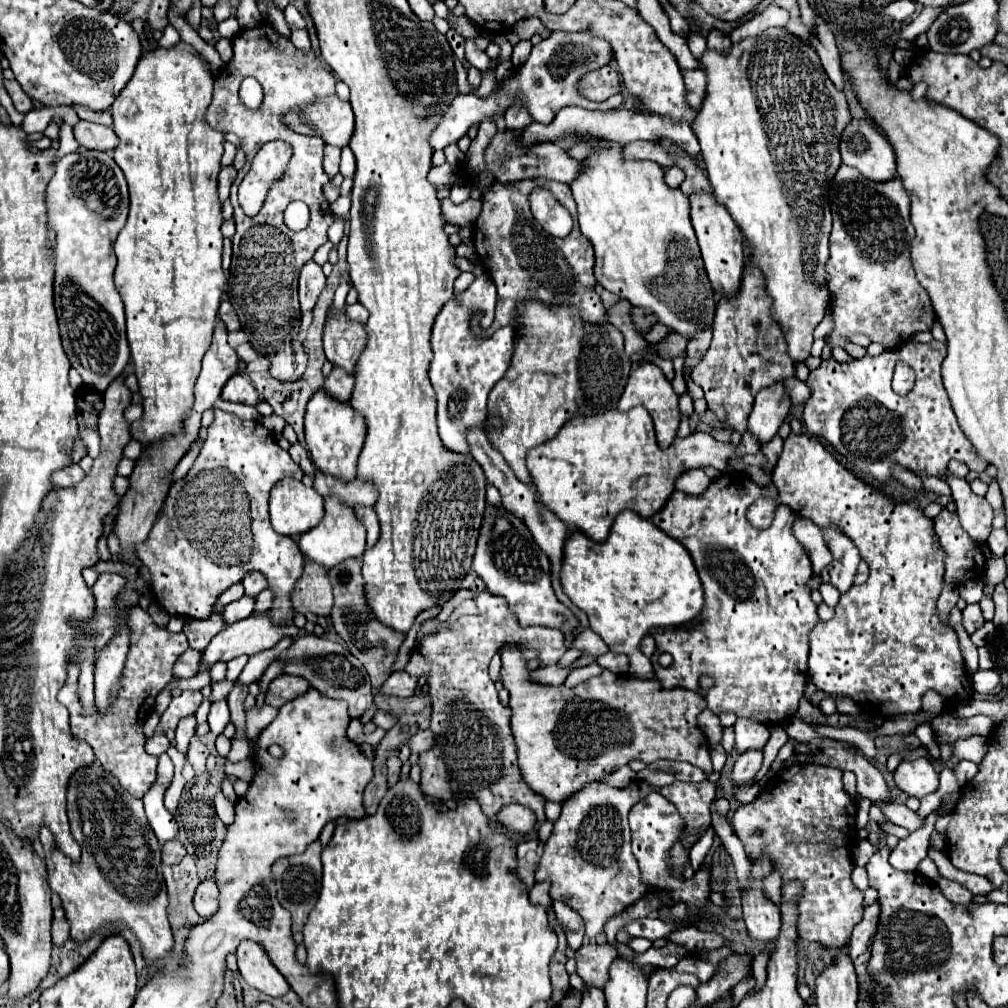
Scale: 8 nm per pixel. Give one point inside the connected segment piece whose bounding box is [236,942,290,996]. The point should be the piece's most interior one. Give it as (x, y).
(254, 965)

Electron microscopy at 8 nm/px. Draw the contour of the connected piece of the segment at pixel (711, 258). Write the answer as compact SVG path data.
M708 192L690 194L690 218L692 218L692 226L698 236L698 244L702 250L702 258L704 258L712 288L720 290L724 296L736 294L740 288L740 280L742 280L742 272L744 272L744 264L746 264L744 236L742 236L740 228L736 226L736 222L728 214L728 210L724 210L724 206L720 206L716 202L714 194L708 194Z

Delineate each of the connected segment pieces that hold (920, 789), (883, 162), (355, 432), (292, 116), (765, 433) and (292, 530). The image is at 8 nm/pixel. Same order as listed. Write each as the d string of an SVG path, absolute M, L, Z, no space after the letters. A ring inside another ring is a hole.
M928 758L904 760L904 762L900 762L900 766L894 772L894 782L908 796L922 798L930 792L936 792L938 774L934 772Z
M852 118L840 140L842 162L860 170L866 178L888 182L896 176L896 158L890 142L864 118Z
M318 390L306 406L304 430L310 458L320 472L338 476L342 480L352 480L356 476L358 456L366 438L366 420L362 414L352 410L350 402L340 402L324 390Z
M336 94L284 114L282 122L298 134L322 136L326 144L338 148L348 146L354 132L352 106L350 102L340 100Z
M774 382L756 394L756 402L748 420L748 430L764 444L778 434L792 402L784 382Z
M282 478L270 490L270 520L278 534L304 534L322 520L322 514L324 500L300 480Z

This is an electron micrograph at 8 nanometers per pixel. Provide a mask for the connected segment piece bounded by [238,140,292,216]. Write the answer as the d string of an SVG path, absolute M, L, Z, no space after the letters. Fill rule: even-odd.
M282 140L268 142L262 146L262 150L272 150L272 152L266 158L262 158L256 166L252 162L250 172L246 174L246 178L242 180L242 184L238 188L240 206L248 216L254 216L260 212L268 190L272 188L272 184L276 180L282 178L288 162L292 158L292 148Z

